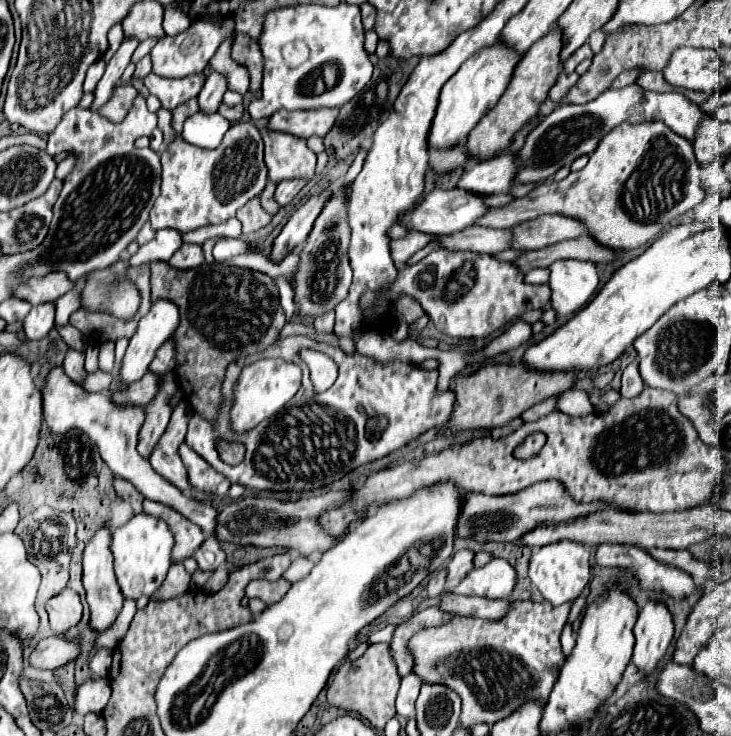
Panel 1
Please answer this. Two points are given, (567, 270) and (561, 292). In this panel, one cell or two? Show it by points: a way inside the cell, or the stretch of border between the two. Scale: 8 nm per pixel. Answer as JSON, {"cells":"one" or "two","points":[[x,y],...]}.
{"cells":"one","points":[[562,279]]}

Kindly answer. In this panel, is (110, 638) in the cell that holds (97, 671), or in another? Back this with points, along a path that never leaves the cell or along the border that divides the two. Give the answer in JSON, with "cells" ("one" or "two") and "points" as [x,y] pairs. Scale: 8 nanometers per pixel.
{"cells":"two","points":[[90,661],[92,660],[92,657],[94,657],[96,653],[102,649],[113,650]]}

